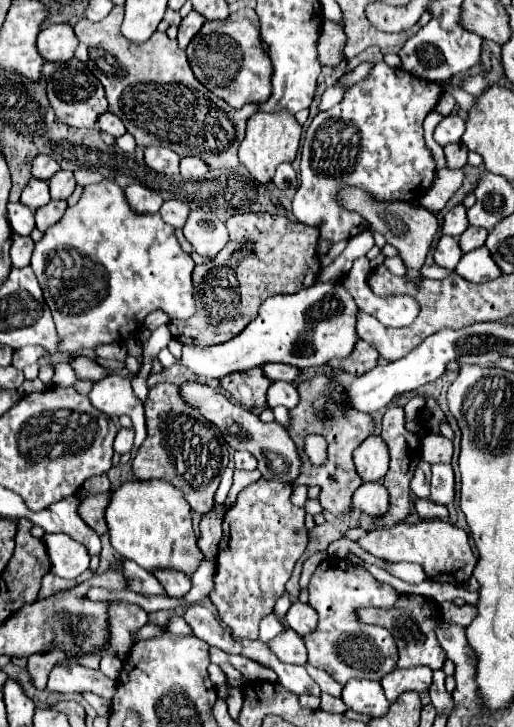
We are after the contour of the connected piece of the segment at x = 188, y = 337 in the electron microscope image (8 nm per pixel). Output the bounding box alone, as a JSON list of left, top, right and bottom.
[168,213,320,347]

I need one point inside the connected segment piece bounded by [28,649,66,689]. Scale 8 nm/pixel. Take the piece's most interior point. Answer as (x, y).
(41, 664)

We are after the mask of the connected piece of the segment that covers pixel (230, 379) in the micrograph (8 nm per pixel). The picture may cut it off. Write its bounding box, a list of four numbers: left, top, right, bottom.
[222,367,270,407]

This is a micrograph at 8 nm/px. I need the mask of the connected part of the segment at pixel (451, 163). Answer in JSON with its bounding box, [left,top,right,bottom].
[444,141,468,169]

